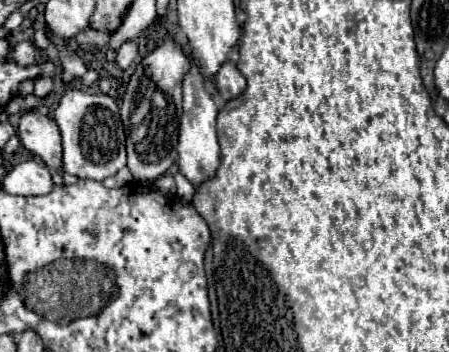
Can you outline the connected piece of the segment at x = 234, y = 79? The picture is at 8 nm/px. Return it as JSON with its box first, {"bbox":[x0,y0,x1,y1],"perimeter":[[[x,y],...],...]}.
{"bbox":[215,60,247,100],"perimeter":[[[227,60],[219,72],[215,74],[215,92],[217,92],[217,100],[231,100],[235,96],[239,96],[243,92],[243,88],[247,86],[247,82],[243,80],[243,76],[239,76],[239,70],[235,68],[235,62]]]}

